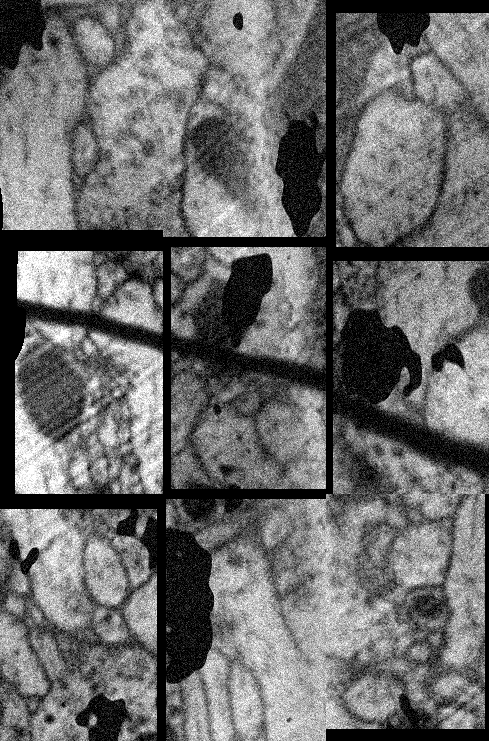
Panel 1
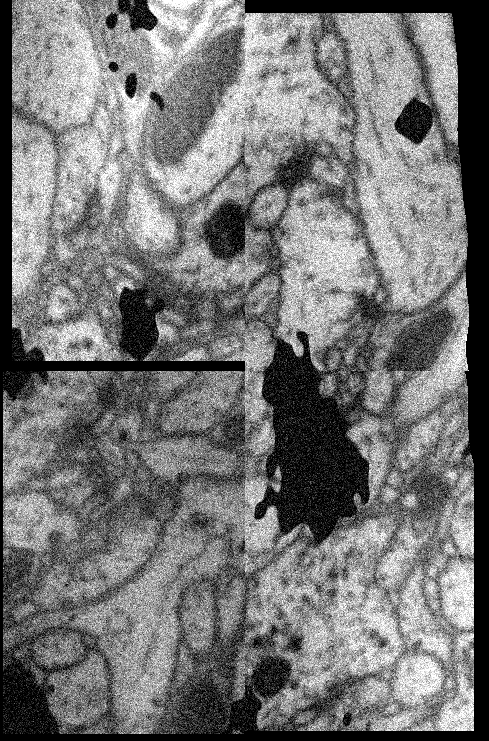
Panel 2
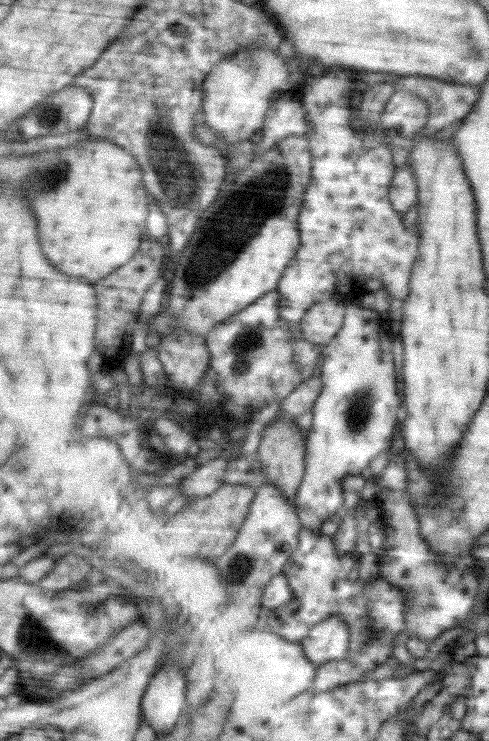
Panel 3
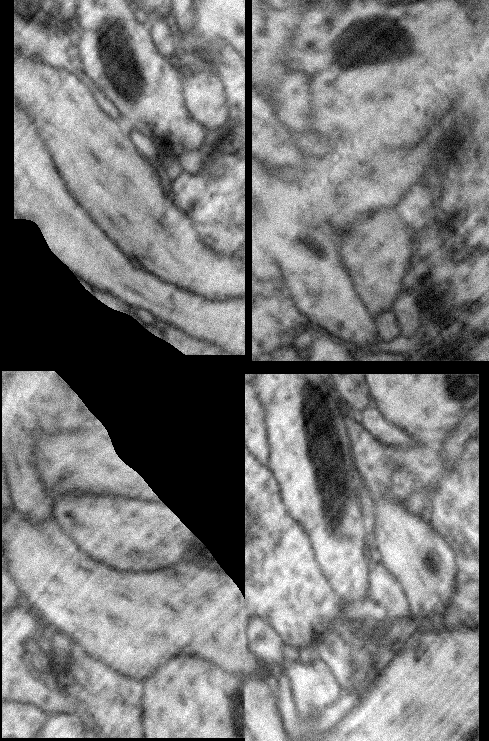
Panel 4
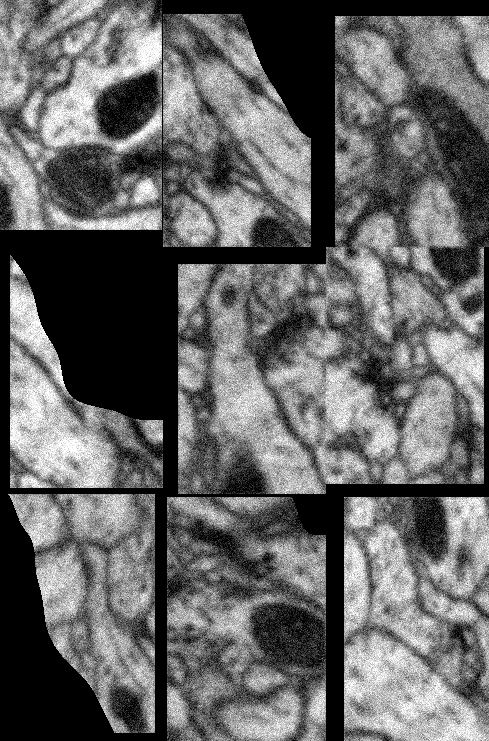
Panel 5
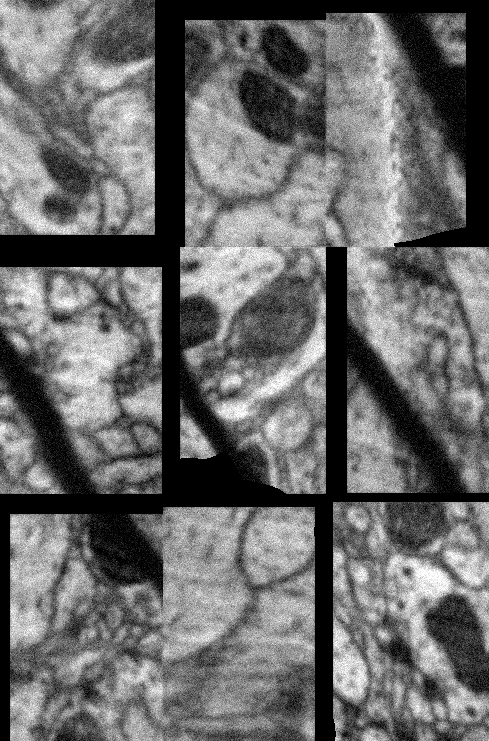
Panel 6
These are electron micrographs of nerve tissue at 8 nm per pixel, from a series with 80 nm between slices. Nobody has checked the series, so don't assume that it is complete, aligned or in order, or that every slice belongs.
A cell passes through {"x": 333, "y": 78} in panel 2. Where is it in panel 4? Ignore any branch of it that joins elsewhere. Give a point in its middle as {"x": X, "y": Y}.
{"x": 264, "y": 642}

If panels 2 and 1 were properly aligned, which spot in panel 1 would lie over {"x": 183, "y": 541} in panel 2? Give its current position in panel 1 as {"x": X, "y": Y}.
{"x": 254, "y": 617}

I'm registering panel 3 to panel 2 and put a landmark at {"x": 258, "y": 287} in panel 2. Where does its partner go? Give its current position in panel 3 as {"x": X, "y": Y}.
{"x": 297, "y": 393}

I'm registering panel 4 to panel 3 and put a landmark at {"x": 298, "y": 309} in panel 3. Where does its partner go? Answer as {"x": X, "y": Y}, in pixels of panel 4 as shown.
{"x": 233, "y": 87}

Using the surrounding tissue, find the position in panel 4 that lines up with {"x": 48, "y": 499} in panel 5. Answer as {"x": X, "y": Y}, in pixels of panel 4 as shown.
{"x": 95, "y": 549}

